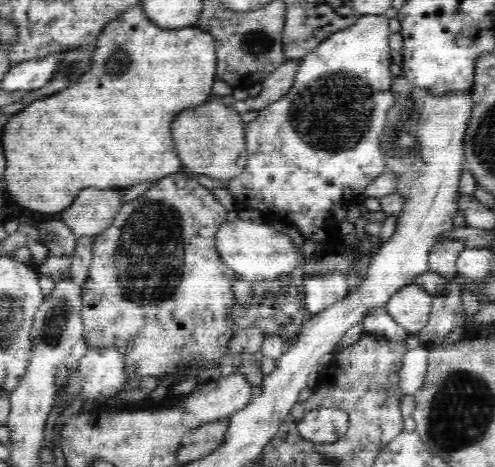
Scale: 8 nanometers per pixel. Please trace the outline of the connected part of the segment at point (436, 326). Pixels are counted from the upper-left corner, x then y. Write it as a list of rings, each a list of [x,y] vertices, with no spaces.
[[[441,275],[441,277],[446,278],[448,292],[446,294],[434,294],[428,320],[413,340],[416,343],[430,345],[442,340],[462,320],[462,309],[460,309],[461,299],[458,280],[455,279],[456,275]]]

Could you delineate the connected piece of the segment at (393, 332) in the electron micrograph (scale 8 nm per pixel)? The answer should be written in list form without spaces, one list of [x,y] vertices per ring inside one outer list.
[[[385,305],[368,306],[359,324],[364,331],[372,332],[381,338],[387,336],[394,340],[402,340],[403,337],[410,336],[407,330],[400,326],[387,311]]]

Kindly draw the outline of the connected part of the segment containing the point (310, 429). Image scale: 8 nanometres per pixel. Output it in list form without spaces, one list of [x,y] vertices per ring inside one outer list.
[[[339,408],[310,409],[297,421],[297,429],[308,440],[334,441],[346,432],[347,414]]]

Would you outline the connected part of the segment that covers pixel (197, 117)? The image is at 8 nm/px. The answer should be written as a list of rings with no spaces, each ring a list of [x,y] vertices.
[[[210,102],[202,108],[190,108],[190,112],[182,112],[182,116],[174,120],[174,142],[182,163],[181,171],[204,174],[223,183],[238,176],[248,158],[242,122],[236,109],[224,103]]]

